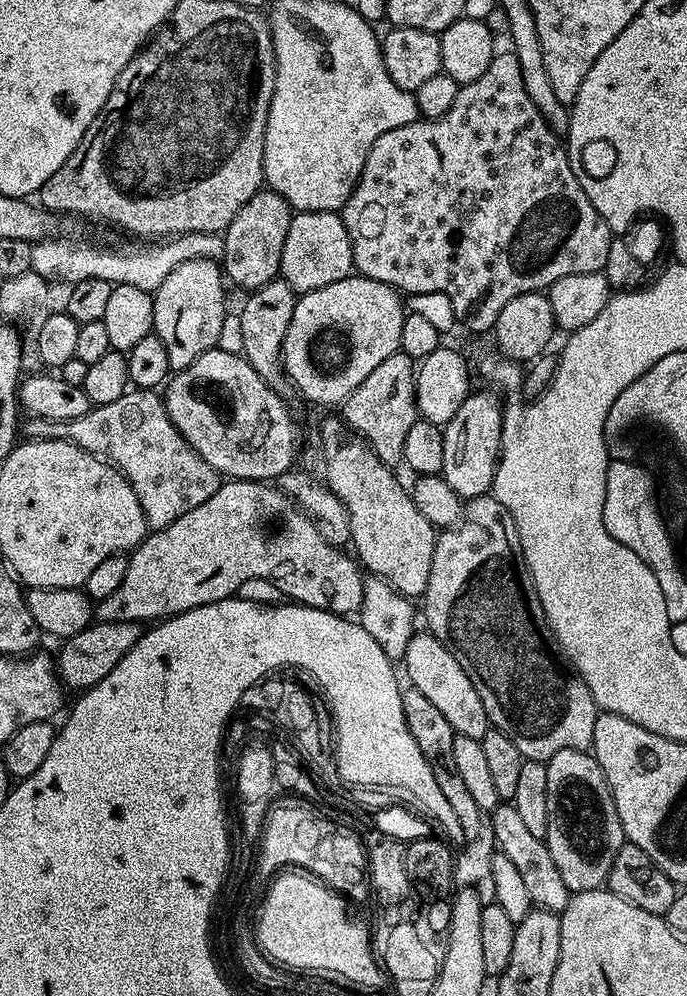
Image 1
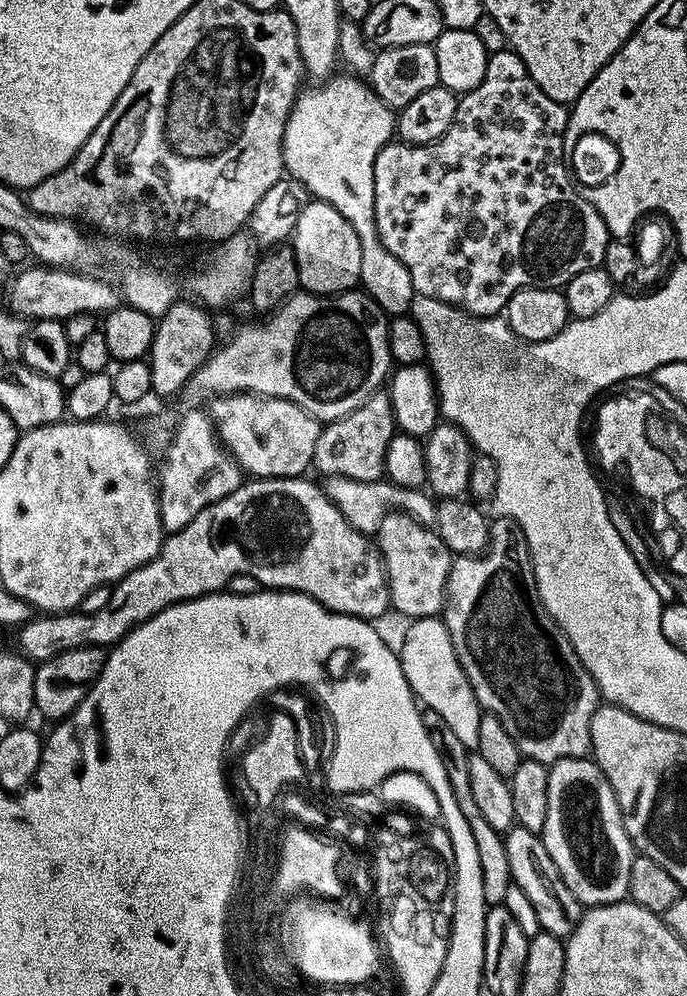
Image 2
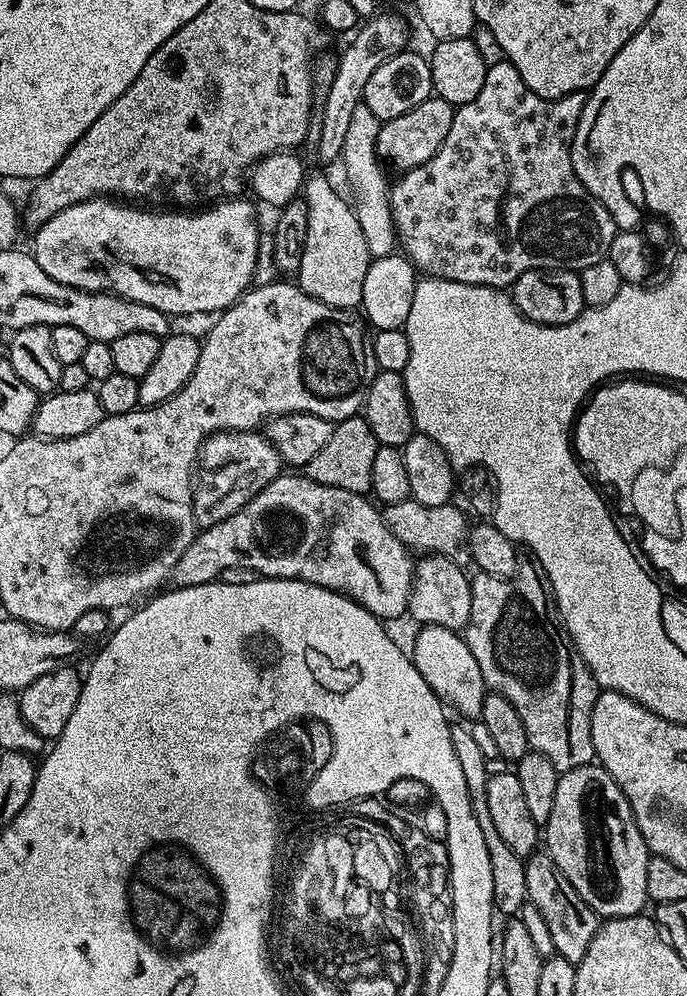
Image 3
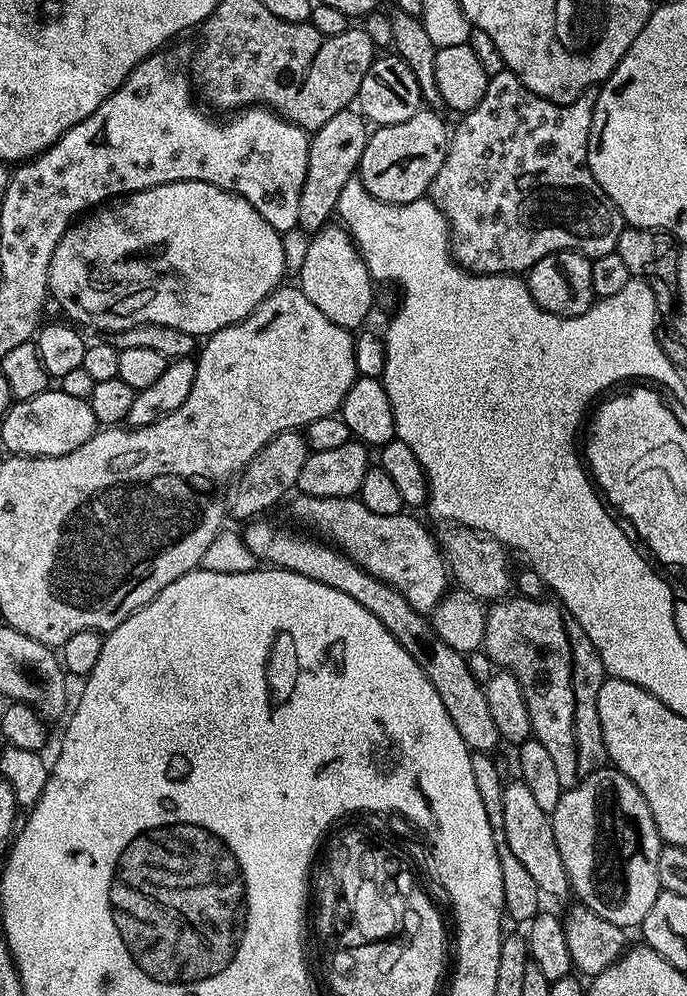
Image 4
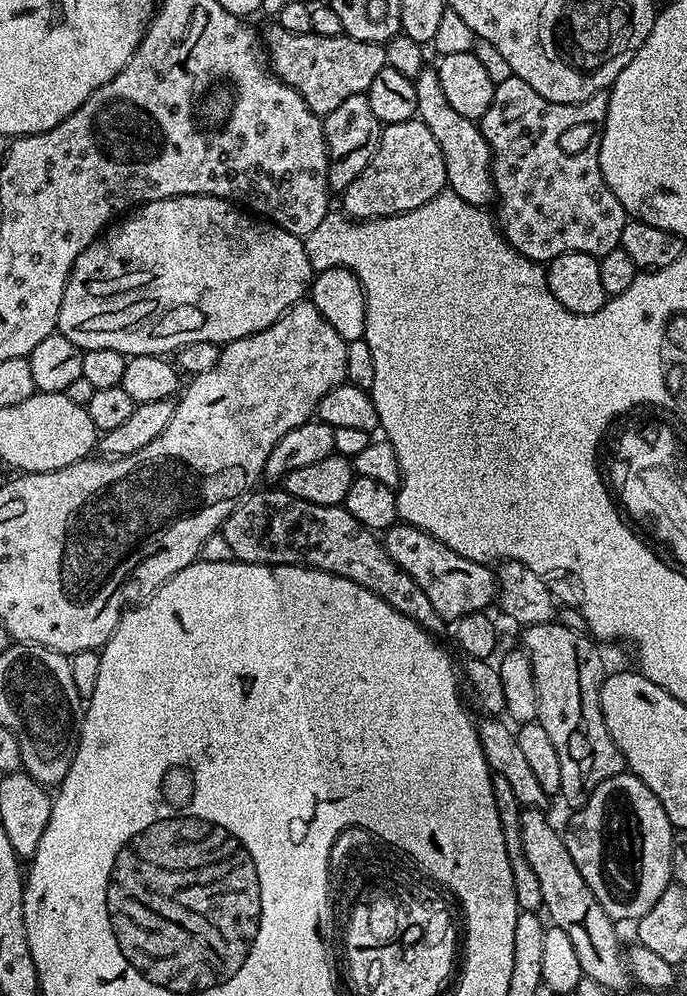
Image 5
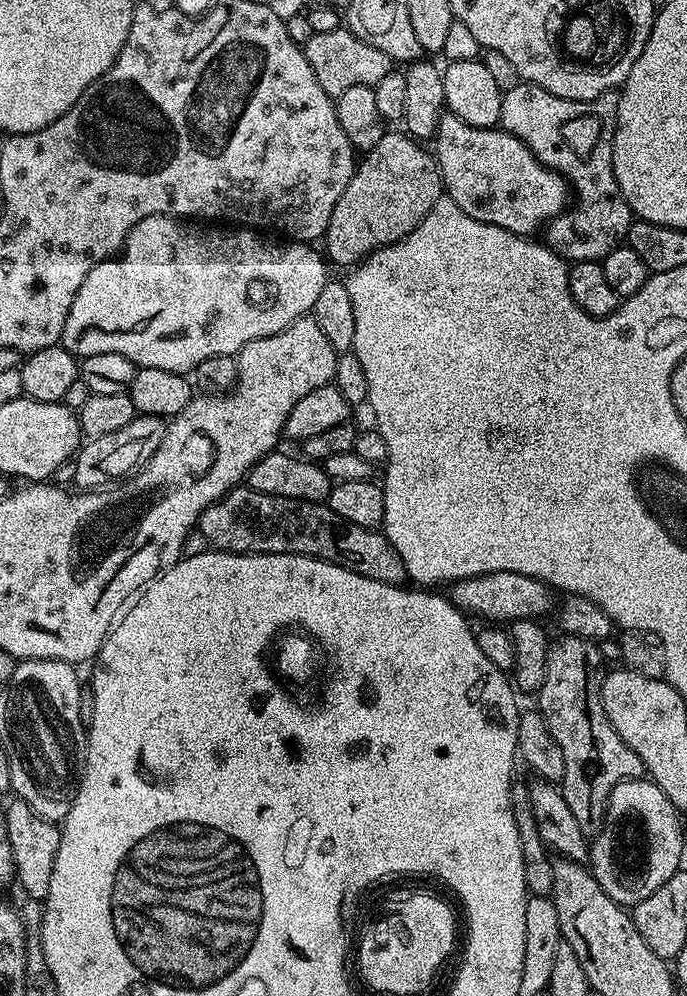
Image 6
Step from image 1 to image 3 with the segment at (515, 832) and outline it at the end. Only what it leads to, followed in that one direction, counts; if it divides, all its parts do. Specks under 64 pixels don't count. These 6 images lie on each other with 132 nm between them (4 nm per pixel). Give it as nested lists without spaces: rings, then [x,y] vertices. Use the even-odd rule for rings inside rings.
[[[533,854],[527,857],[524,869],[528,903],[542,914],[542,922],[546,922],[546,930],[550,930],[550,939],[554,942],[555,955],[566,958],[571,964],[579,964],[598,927],[596,911],[576,893],[574,886],[570,886],[551,856]]]

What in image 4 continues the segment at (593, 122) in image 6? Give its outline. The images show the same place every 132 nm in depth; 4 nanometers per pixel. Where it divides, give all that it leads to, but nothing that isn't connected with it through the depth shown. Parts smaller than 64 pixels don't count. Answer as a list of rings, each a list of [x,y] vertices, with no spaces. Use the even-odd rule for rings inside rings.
[[[502,71],[488,78],[486,94],[482,94],[482,102],[474,106],[474,110],[463,113],[460,120],[450,132],[448,142],[448,156],[442,162],[442,170],[434,178],[430,189],[430,198],[434,206],[442,210],[444,217],[448,219],[450,239],[452,242],[452,258],[460,267],[472,272],[476,276],[502,276],[505,274],[524,274],[542,258],[546,258],[552,252],[577,252],[589,258],[595,258],[602,254],[610,254],[616,251],[618,234],[626,227],[624,215],[606,198],[602,186],[594,182],[594,174],[588,169],[588,139],[590,138],[590,122],[594,114],[594,102],[596,101],[596,88],[588,88],[579,98],[569,104],[555,104],[538,94],[534,94],[523,84],[515,74],[510,71]]]

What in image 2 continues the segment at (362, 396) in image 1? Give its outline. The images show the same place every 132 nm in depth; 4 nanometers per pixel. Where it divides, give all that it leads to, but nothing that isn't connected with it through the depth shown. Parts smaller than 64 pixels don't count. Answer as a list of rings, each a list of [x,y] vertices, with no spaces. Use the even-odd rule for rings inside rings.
[[[377,390],[366,402],[362,402],[362,406],[350,410],[350,414],[327,421],[321,427],[318,446],[314,446],[312,468],[320,471],[321,477],[341,476],[358,482],[374,482],[384,476],[386,446],[390,446],[390,438],[397,432],[388,393]]]

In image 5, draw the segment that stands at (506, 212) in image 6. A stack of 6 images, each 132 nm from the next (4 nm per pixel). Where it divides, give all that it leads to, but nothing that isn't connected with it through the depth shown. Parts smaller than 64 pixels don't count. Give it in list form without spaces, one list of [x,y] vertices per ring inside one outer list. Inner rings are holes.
[[[435,67],[425,68],[414,77],[416,86],[416,116],[434,134],[434,142],[438,142],[438,150],[442,150],[442,162],[446,162],[447,187],[458,198],[471,204],[488,206],[493,203],[492,187],[492,152],[484,135],[480,133],[480,125],[470,118],[462,118],[450,102],[446,102],[446,94],[442,91],[442,82],[438,82]]]

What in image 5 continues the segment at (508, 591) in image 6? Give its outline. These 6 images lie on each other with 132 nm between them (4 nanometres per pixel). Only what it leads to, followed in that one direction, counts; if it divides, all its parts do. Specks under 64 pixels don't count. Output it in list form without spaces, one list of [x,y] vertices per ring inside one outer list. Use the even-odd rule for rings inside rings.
[[[397,522],[387,529],[382,536],[384,548],[422,586],[426,598],[430,598],[430,606],[446,622],[460,620],[466,614],[485,611],[488,603],[498,596],[498,581],[493,569],[488,564],[480,564],[470,558],[462,558],[450,546],[443,544],[437,536],[426,534],[420,528],[415,528],[403,522]]]

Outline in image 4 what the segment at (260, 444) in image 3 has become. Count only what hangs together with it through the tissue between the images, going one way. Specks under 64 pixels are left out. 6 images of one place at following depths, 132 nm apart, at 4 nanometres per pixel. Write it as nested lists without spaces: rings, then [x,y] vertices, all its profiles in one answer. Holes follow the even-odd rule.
[[[293,430],[290,432],[283,432],[278,434],[274,439],[265,446],[262,451],[244,467],[243,472],[239,473],[238,479],[235,481],[234,489],[236,493],[233,494],[232,500],[230,496],[230,516],[239,522],[247,522],[253,518],[259,517],[267,508],[272,508],[288,491],[293,491],[298,482],[298,474],[302,474],[302,466],[306,466],[306,458],[308,457],[310,449],[307,439],[299,431]]]

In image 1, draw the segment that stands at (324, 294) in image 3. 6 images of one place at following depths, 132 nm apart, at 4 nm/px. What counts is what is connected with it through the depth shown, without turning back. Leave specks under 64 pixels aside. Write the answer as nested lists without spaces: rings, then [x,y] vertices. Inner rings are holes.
[[[296,212],[290,222],[290,230],[286,230],[286,246],[282,246],[280,263],[280,276],[292,287],[293,292],[313,292],[322,286],[330,286],[330,282],[338,282],[353,275],[353,272],[352,243],[350,234],[346,234],[343,215],[335,212]]]

